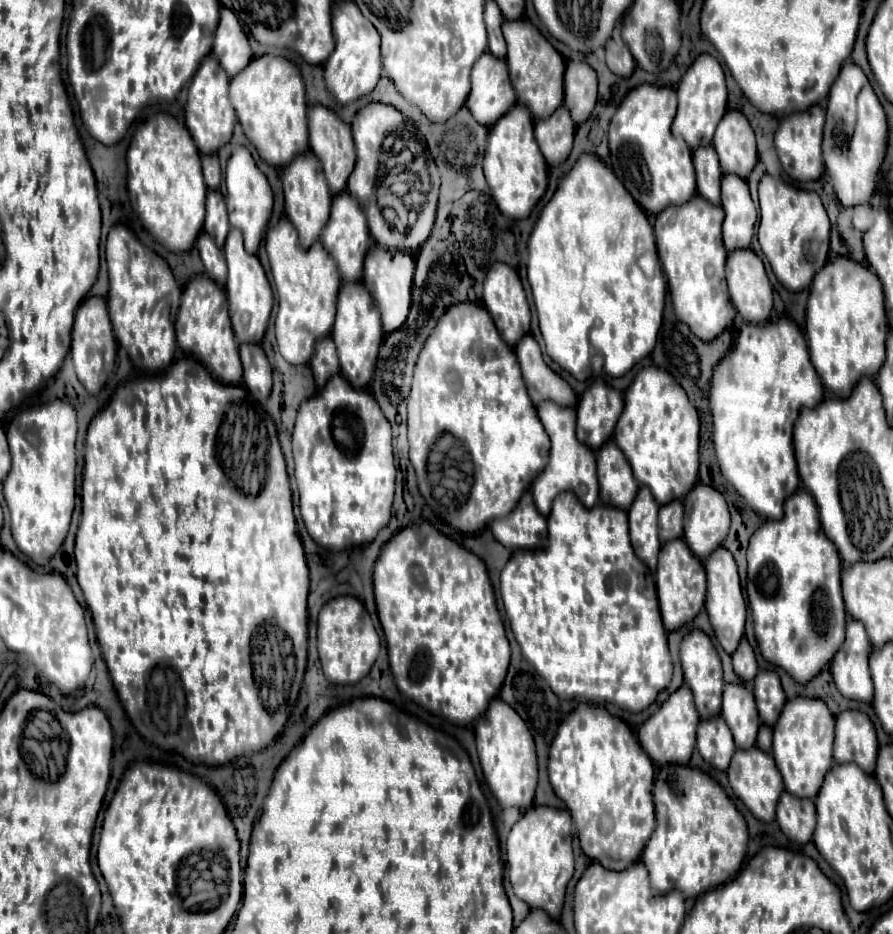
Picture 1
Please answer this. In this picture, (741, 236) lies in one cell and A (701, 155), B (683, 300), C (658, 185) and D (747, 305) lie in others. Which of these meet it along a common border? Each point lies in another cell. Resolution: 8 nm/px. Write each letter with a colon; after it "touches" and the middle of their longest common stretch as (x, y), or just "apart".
A: touches (719, 188)
B: touches (722, 227)
C: apart
D: touches (738, 248)

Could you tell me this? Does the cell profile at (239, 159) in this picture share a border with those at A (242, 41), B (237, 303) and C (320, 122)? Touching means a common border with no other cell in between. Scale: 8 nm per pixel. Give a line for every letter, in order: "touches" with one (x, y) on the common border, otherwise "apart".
A: apart
B: touches (243, 239)
C: apart

